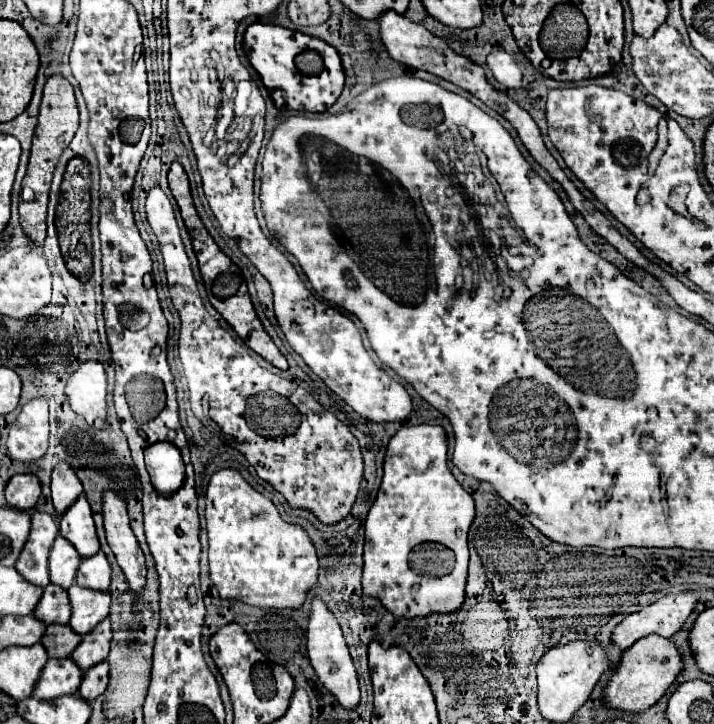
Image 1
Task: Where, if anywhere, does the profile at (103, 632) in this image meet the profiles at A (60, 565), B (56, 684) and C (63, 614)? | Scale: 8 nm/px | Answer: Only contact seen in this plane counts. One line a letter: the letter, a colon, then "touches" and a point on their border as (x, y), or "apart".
A: apart
B: touches (77, 664)
C: apart

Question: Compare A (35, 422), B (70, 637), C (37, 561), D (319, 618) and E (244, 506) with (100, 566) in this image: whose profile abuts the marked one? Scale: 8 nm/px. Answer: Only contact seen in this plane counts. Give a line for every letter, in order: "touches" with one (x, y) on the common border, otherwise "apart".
A: apart
B: apart
C: apart
D: apart
E: apart

